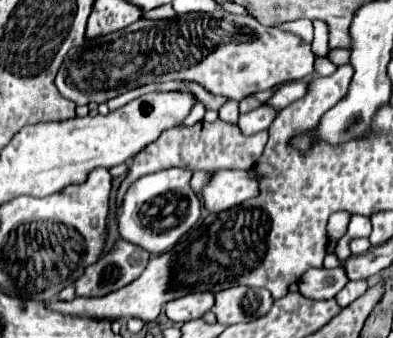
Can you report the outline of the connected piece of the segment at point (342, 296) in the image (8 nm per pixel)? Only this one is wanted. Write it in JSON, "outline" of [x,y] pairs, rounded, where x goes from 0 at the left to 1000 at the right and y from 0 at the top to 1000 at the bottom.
{"outline":[[[893,828],[878,840],[878,852],[852,876],[863,905],[888,905],[898,888],[908,888],[919,870],[934,864],[934,828]]]}

